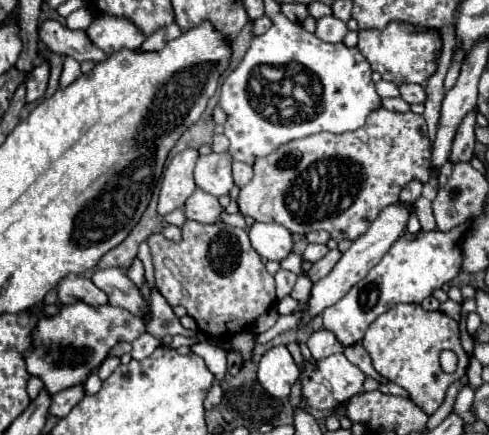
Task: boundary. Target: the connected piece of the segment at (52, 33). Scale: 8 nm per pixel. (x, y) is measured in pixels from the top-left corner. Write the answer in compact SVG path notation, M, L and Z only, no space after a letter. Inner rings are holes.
M45 21L39 29L39 37L53 53L73 57L79 63L81 61L101 63L103 59L107 59L107 55L87 39L85 31L71 31L63 27L59 21Z

